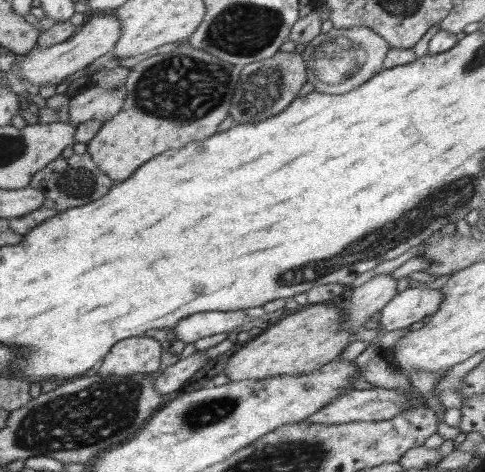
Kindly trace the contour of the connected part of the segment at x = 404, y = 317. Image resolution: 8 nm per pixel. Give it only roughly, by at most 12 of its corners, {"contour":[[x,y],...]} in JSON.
{"contour":[[403,289],[380,310],[382,333],[435,314],[439,291]]}

